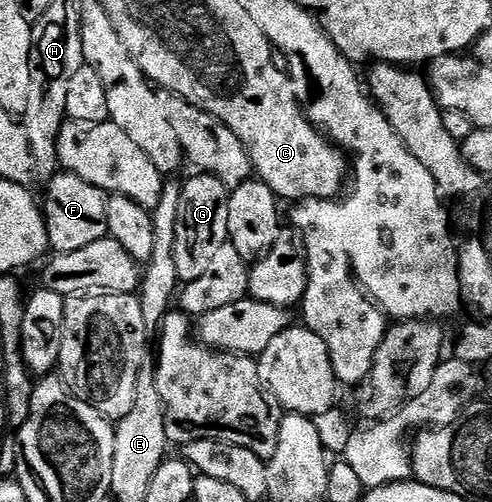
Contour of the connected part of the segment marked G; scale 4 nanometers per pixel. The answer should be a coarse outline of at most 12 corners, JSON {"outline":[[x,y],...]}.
{"outline":[[201,172],[181,183],[179,283],[228,240],[230,190]]}

